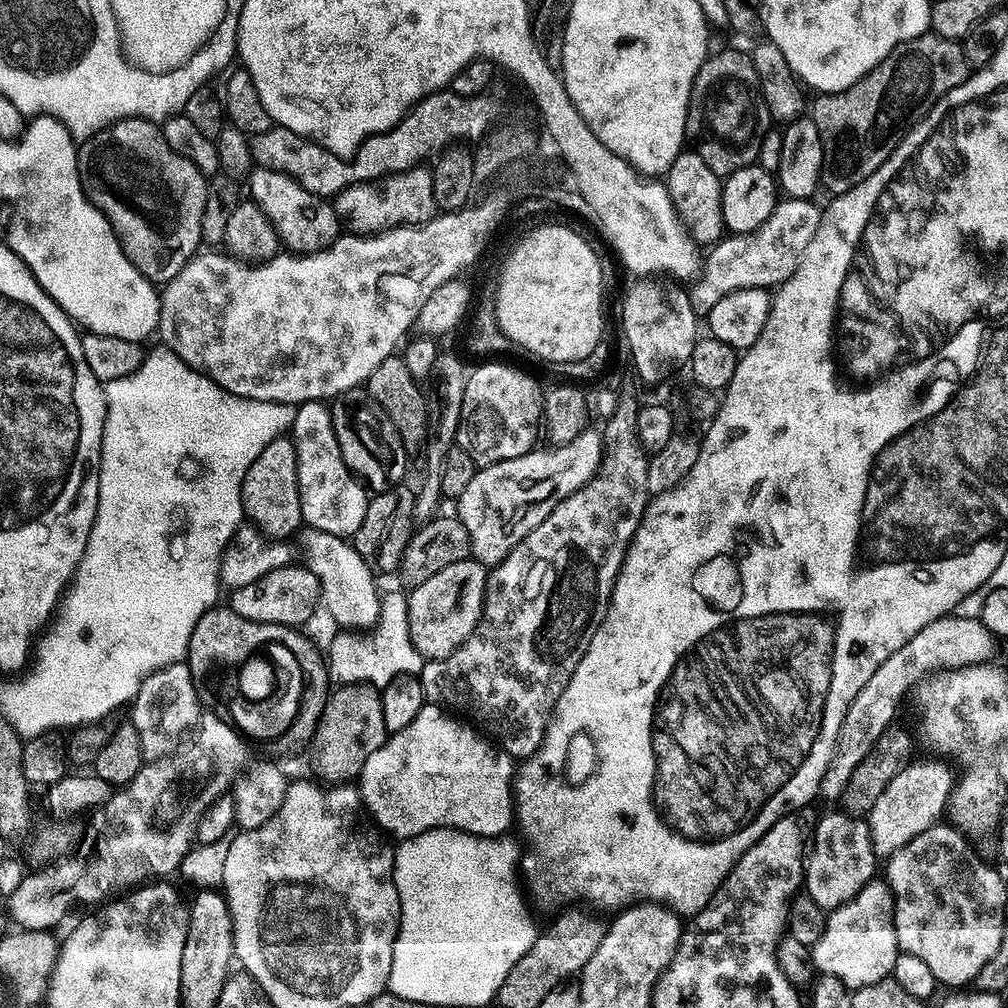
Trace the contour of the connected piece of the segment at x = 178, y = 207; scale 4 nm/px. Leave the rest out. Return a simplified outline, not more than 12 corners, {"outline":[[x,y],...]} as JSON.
{"outline":[[159,123],[89,136],[84,195],[157,286],[197,255],[208,180]]}

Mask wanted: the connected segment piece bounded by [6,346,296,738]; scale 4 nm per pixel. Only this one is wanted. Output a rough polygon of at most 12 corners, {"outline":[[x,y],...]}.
{"outline":[[157,346],[104,384],[98,510],[22,738],[188,654],[290,404]]}

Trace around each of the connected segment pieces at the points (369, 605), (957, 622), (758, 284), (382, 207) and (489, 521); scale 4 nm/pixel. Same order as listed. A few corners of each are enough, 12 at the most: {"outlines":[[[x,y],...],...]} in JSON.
{"outlines":[[[305,527],[298,541],[320,604],[344,630],[371,629],[381,593],[345,537]],[[949,614],[890,654],[850,702],[819,795],[839,801],[904,695],[987,663],[995,636]],[[781,199],[758,230],[711,245],[690,288],[714,310],[734,290],[790,279],[821,205]],[[417,166],[334,197],[341,225],[370,236],[438,214]],[[604,438],[494,462],[455,511],[471,559],[500,564],[596,475]]]}

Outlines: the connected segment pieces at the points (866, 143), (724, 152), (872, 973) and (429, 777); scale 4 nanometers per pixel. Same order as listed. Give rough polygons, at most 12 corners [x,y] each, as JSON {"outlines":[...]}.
{"outlines":[[[929,30],[845,92],[817,95],[821,185],[870,178],[968,79]],[[709,55],[687,143],[726,177],[770,130],[751,55]],[[887,883],[827,913],[810,964],[855,990],[898,955]],[[436,704],[366,760],[358,791],[397,841],[499,838],[513,757]]]}

